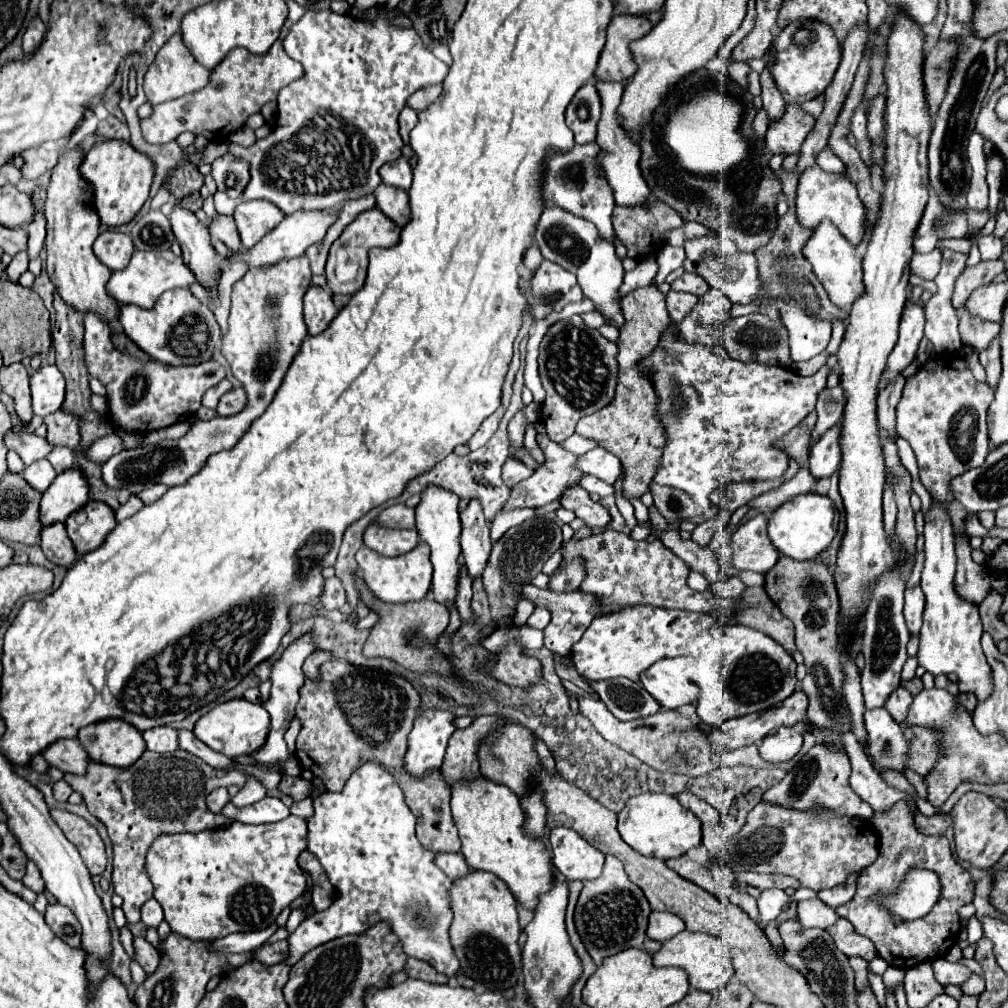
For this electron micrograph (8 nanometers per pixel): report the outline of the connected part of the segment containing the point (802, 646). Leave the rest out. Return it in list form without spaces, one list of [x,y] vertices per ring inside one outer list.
[[[780,556],[776,566],[766,572],[764,588],[772,602],[780,608],[780,612],[794,622],[796,646],[802,652],[806,664],[806,678],[800,682],[800,688],[810,700],[808,720],[814,724],[816,730],[828,730],[828,734],[820,740],[822,744],[836,744],[836,748],[846,752],[842,746],[842,734],[850,732],[852,722],[848,720],[848,704],[844,704],[844,670],[840,668],[840,654],[836,650],[840,608],[834,576],[828,566],[818,560],[796,562],[790,556]]]

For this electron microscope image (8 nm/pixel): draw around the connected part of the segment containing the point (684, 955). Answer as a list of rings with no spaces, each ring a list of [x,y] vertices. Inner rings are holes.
[[[680,932],[676,934],[672,940],[664,942],[662,948],[654,954],[654,966],[662,968],[662,966],[680,966],[688,972],[690,978],[690,986],[704,990],[704,992],[714,992],[718,988],[724,988],[724,984],[728,984],[728,980],[734,974],[730,956],[724,948],[724,944],[716,938],[716,936],[708,936],[708,934],[696,934],[696,932]]]

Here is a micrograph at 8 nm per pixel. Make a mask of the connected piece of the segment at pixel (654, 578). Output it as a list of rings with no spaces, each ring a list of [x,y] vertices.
[[[604,530],[600,534],[590,534],[588,538],[574,540],[562,544],[562,562],[566,566],[572,560],[584,560],[586,578],[580,584],[582,592],[588,592],[600,600],[602,614],[620,612],[620,608],[628,608],[630,604],[650,604],[660,608],[680,608],[690,612],[708,612],[716,614],[716,608],[722,608],[722,616],[734,616],[734,600],[732,598],[716,598],[710,592],[696,592],[688,588],[686,580],[690,574],[688,564],[680,560],[674,552],[670,552],[660,540],[632,540],[624,532]]]

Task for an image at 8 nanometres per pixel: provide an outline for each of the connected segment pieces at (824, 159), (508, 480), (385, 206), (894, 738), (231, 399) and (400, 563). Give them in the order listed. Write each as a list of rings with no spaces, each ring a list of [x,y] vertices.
[[[824,148],[820,150],[820,154],[816,154],[816,164],[826,170],[826,172],[834,172],[834,174],[842,174],[846,176],[846,166],[842,166],[842,160],[836,158],[830,148]]]
[[[508,458],[508,460],[504,462],[502,480],[504,480],[504,484],[506,484],[508,488],[516,486],[520,480],[526,480],[530,474],[532,474],[532,470],[526,468],[522,462],[516,462],[516,460],[512,460],[512,458]]]
[[[380,184],[376,188],[374,196],[376,196],[376,206],[390,220],[394,220],[400,228],[404,228],[408,224],[408,220],[412,220],[412,214],[410,214],[410,208],[408,208],[408,192],[394,188],[394,186]]]
[[[874,708],[864,712],[864,728],[868,736],[868,760],[872,762],[874,770],[892,768],[898,772],[906,770],[908,762],[908,740],[900,724],[892,720],[886,708]]]
[[[232,388],[220,398],[220,404],[216,408],[218,416],[232,416],[238,414],[246,406],[246,392],[244,388]]]
[[[420,542],[416,548],[412,548],[406,554],[386,558],[366,546],[362,546],[356,552],[356,562],[360,566],[362,578],[368,584],[368,588],[374,592],[374,596],[382,602],[412,602],[412,600],[422,600],[432,584],[432,564],[430,564],[430,548]]]

